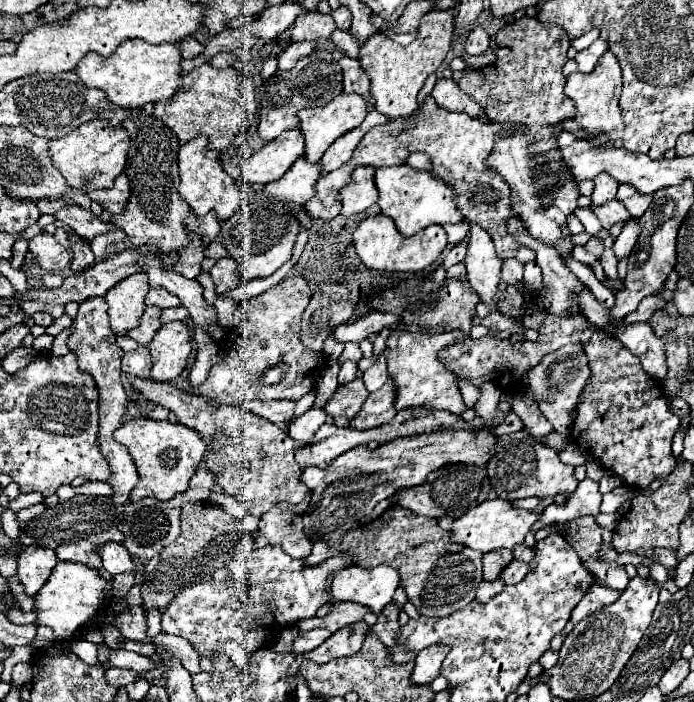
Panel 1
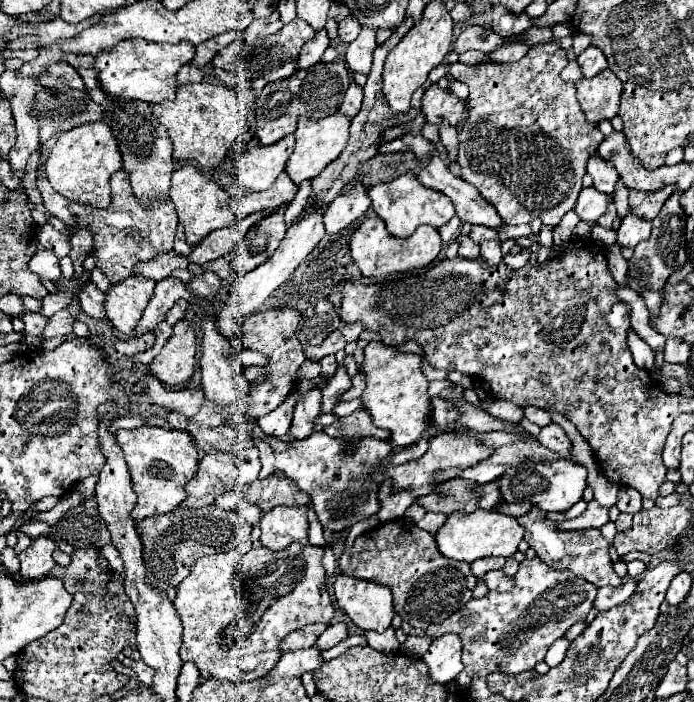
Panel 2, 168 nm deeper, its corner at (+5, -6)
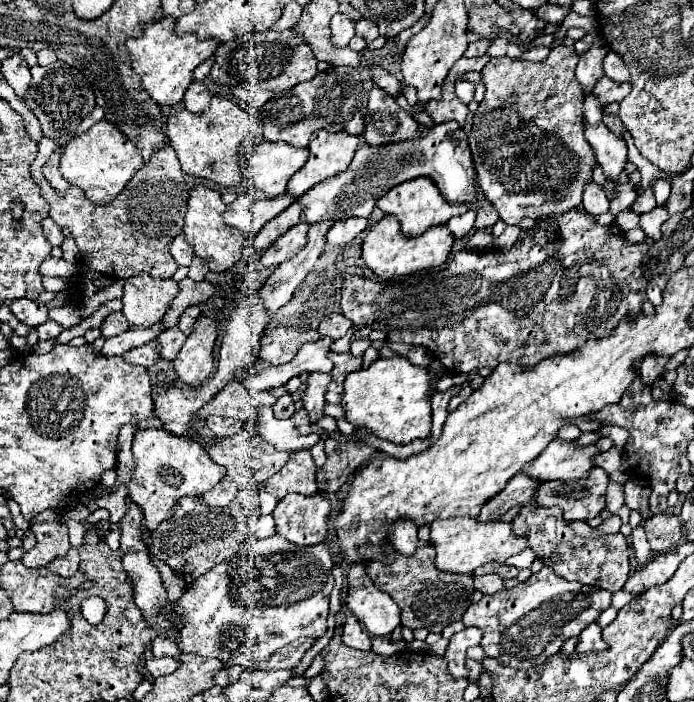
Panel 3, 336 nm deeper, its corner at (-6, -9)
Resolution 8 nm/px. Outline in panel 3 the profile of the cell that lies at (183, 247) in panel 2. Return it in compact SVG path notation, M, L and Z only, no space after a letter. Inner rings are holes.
M183 233L171 243L171 255L177 259L179 265L185 265L185 267L191 265L191 261L193 261L193 247L187 245Z

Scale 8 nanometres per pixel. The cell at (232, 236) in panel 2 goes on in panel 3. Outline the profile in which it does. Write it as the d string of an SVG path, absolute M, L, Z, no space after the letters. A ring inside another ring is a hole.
M447 121L441 125L433 125L425 135L421 135L419 139L409 139L405 143L393 143L393 145L361 145L349 165L347 171L315 185L311 191L307 191L307 195L299 197L291 207L287 207L283 213L279 213L275 219L271 219L261 233L253 239L253 247L255 249L263 249L269 247L271 243L275 243L275 239L279 239L279 235L287 233L291 227L295 227L297 223L319 223L319 221L339 221L339 219L347 219L347 217L369 217L377 199L383 197L391 187L415 179L415 177L429 177L435 181L435 185L439 187L439 191L443 193L443 197L449 203L457 203L457 205L465 205L465 203L475 203L477 201L477 171L473 167L473 159L471 159L471 149L467 143L467 133L463 131L463 127L459 127L459 123L455 121Z

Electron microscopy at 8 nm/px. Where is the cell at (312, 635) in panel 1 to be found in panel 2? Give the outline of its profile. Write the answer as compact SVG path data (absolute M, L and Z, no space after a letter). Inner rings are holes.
M330 624L322 634L320 634L320 638L316 640L316 648L318 650L328 650L328 648L332 648L332 646L336 646L340 640L344 640L348 636L348 628L346 628L346 624Z

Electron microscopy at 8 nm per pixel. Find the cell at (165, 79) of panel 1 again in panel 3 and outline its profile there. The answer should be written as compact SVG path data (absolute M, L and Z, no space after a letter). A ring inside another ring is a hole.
M163 17L163 19L151 21L141 37L127 39L125 45L131 55L133 71L145 81L145 91L151 95L151 99L157 101L159 105L165 105L165 103L171 105L183 99L187 87L193 83L193 69L215 53L219 41L217 39L201 41L197 39L195 33L177 35L175 17Z

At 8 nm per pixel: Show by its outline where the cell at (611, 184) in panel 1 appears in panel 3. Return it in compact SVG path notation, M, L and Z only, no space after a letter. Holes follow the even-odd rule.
M603 123L585 125L585 139L589 141L597 163L601 165L607 179L617 181L627 161L627 145L621 137L613 135Z

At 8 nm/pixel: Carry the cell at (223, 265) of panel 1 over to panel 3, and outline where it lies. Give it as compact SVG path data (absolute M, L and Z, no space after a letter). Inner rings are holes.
M183 279L179 283L181 291L179 295L175 297L175 301L171 303L171 307L167 309L165 317L163 317L163 329L171 329L179 323L179 317L183 315L183 311L191 305L199 305L203 301L207 301L213 293L215 293L215 287L207 281L193 281L193 279Z

